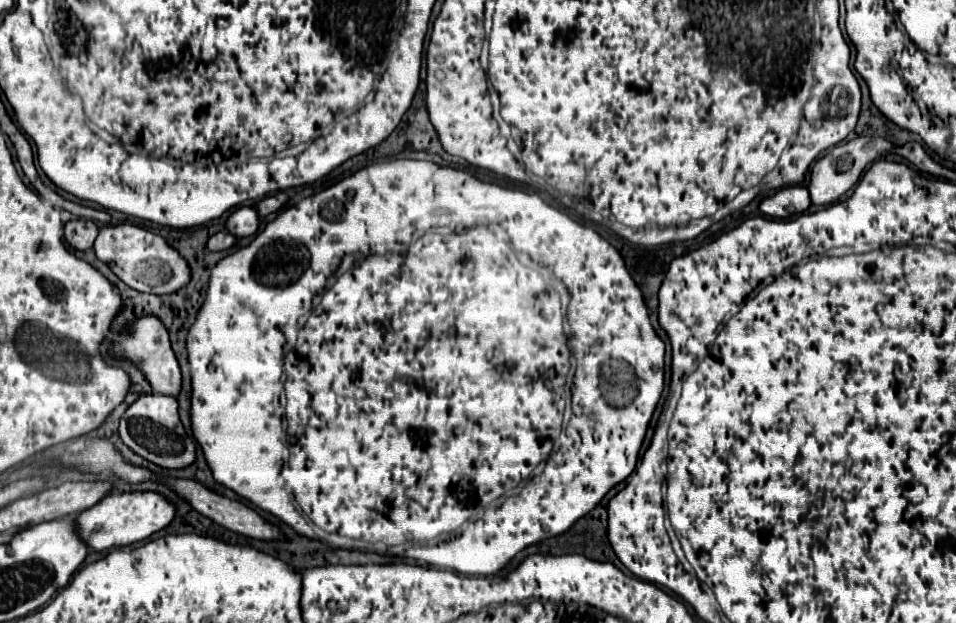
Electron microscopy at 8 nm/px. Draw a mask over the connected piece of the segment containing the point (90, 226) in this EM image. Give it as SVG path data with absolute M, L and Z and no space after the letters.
M72 219L64 225L64 239L70 247L86 251L94 245L94 239L98 235L98 225L88 219Z

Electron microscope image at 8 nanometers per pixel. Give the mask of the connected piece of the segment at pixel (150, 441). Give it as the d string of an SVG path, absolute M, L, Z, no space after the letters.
M140 395L120 417L118 427L120 439L142 459L162 467L162 469L180 469L194 461L196 457L196 445L194 439L186 433L184 425L178 417L178 403L170 395Z

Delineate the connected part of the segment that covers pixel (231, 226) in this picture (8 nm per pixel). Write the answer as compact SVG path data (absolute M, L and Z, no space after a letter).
M240 207L230 213L226 221L226 231L236 237L254 235L258 229L258 213L254 207Z

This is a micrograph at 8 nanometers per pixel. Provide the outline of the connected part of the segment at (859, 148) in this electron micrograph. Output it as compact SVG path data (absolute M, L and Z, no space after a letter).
M856 137L848 143L840 143L836 145L830 153L826 153L824 157L820 157L812 171L810 171L810 183L808 183L808 191L810 191L810 199L812 205L830 205L836 199L840 199L860 177L860 173L866 169L866 165L870 165L874 159L880 157L880 153L893 148L893 145L886 139L880 137Z

